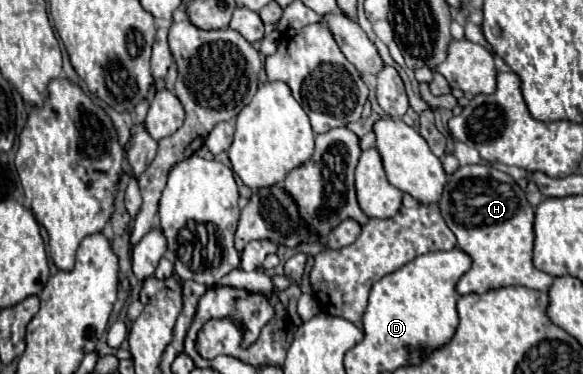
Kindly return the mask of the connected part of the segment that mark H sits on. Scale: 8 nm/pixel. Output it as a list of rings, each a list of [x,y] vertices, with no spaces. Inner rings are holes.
[[[462,165],[456,173],[448,177],[448,183],[444,187],[442,199],[440,199],[440,211],[444,215],[446,225],[458,239],[458,247],[466,251],[472,257],[472,267],[468,273],[464,273],[456,285],[456,291],[460,295],[466,293],[486,293],[490,289],[510,287],[510,285],[522,285],[534,291],[548,291],[554,277],[550,277],[544,271],[538,271],[532,265],[532,247],[534,247],[534,207],[526,201],[526,193],[516,185],[516,181],[504,173],[494,169],[492,165]]]

